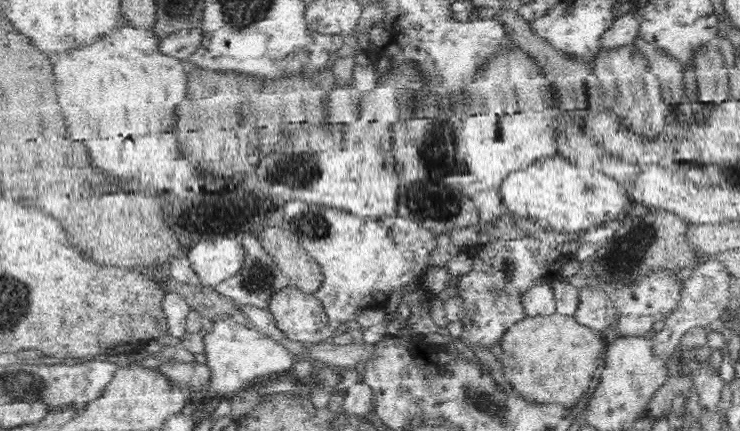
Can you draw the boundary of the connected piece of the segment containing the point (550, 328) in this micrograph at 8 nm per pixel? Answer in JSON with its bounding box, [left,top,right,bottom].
[500,312,605,409]

